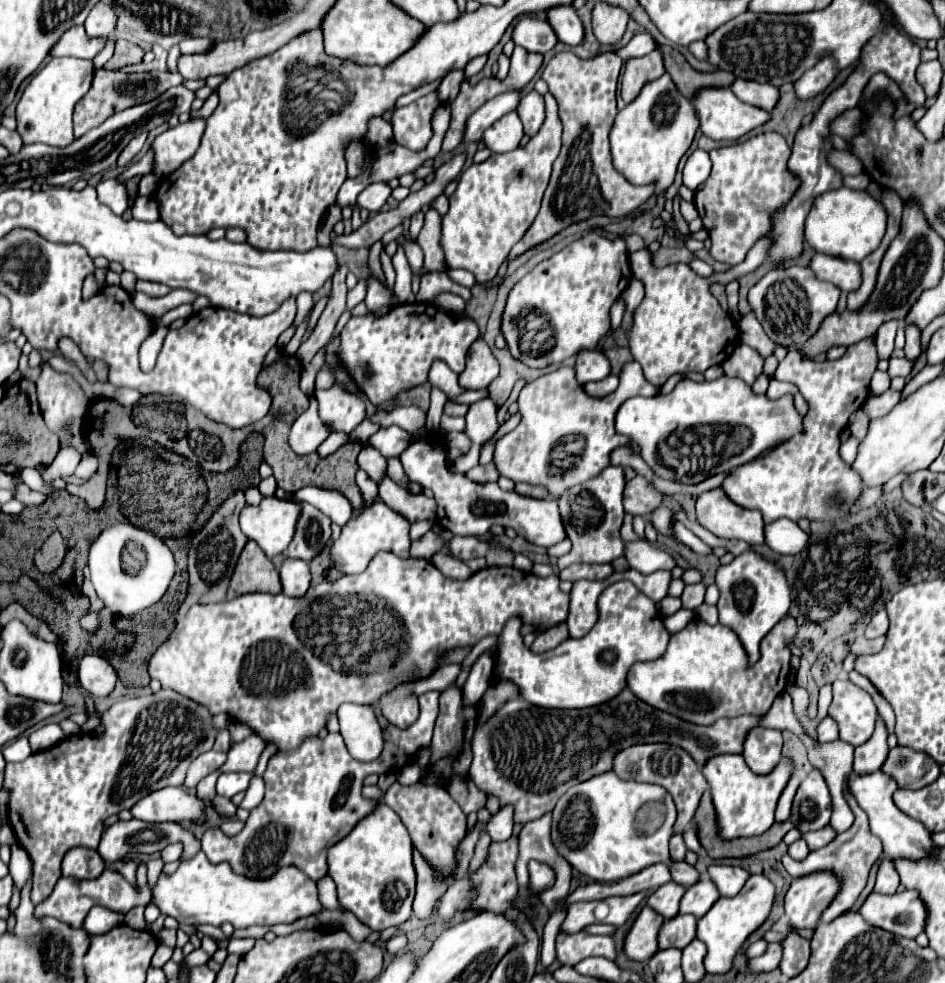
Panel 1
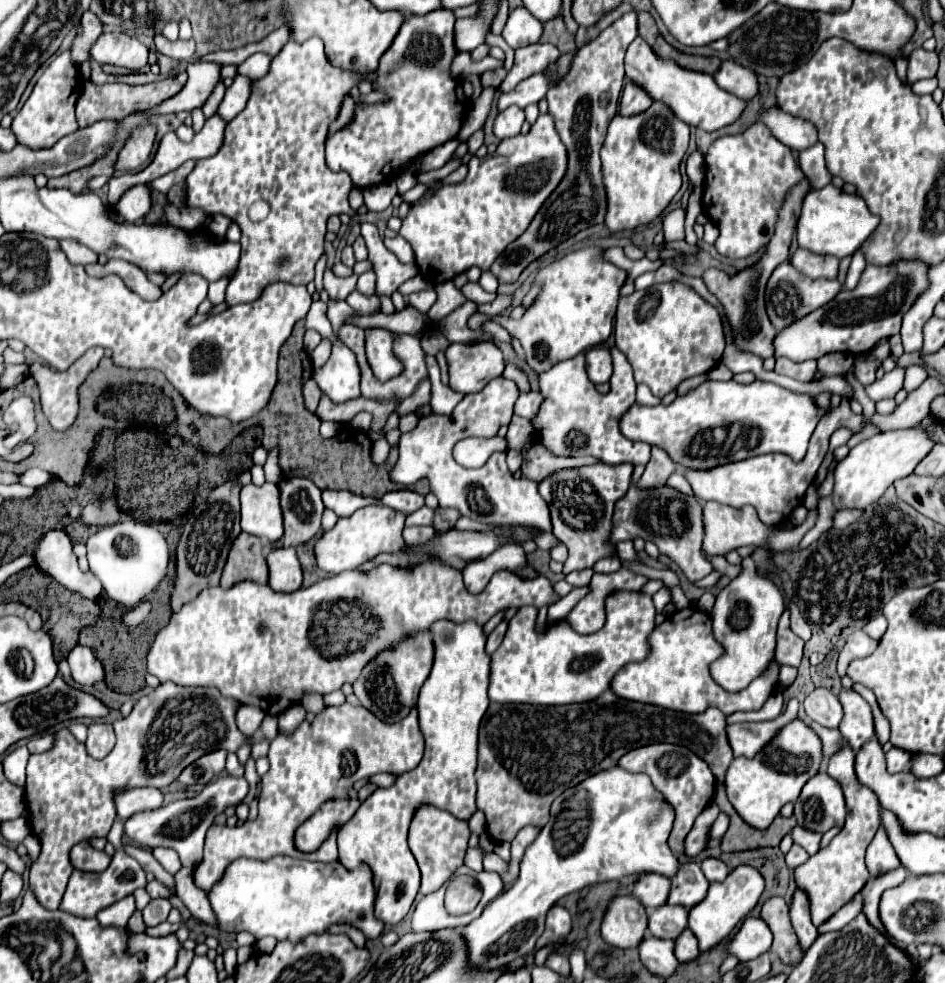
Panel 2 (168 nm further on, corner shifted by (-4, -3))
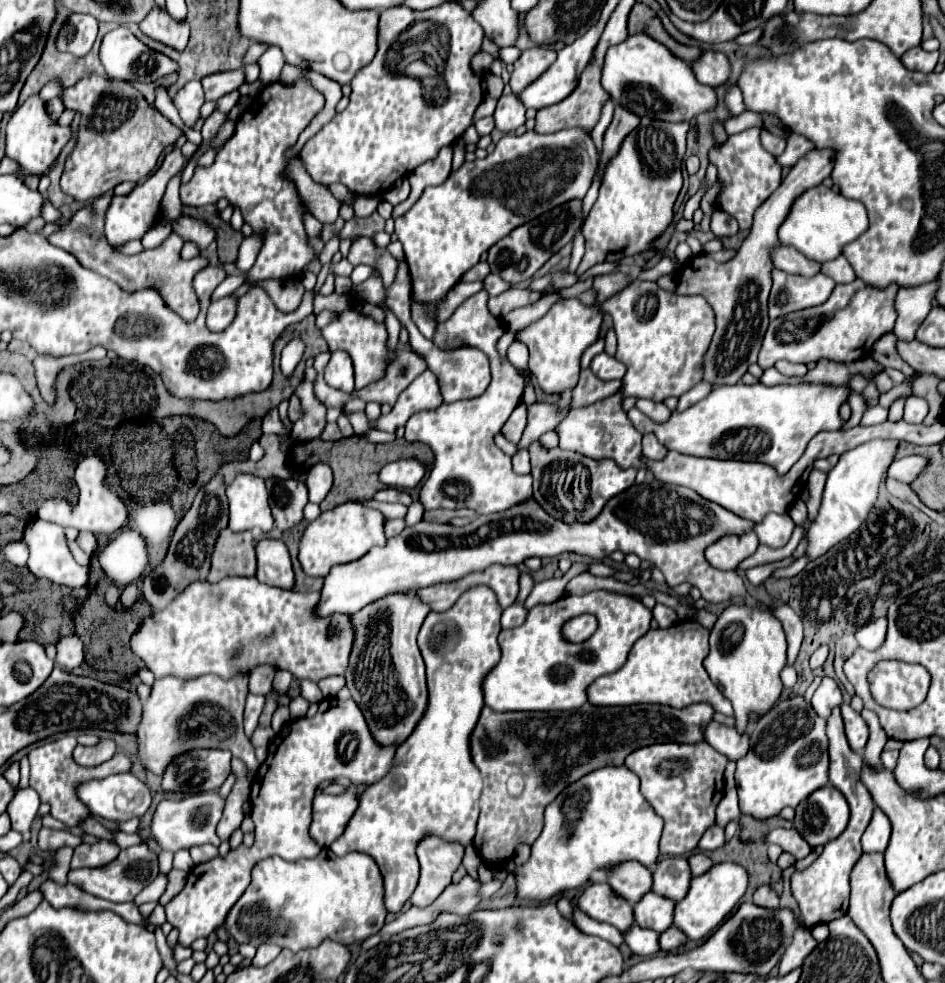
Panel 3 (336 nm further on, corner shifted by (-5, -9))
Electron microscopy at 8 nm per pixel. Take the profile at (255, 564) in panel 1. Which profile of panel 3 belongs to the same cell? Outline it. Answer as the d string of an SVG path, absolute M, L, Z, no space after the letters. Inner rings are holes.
M227 532L219 534L215 544L215 556L211 558L209 582L219 582L229 576L255 576L257 558L251 532Z

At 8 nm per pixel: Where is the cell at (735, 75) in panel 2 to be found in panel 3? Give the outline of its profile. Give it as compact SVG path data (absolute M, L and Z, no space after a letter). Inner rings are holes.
M705 52L699 58L699 64L693 64L693 72L701 84L717 88L729 82L731 64L721 52Z

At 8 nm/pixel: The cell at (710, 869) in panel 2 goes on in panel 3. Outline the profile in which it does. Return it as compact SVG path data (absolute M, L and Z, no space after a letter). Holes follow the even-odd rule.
M693 854L693 856L689 858L689 864L691 864L691 872L693 872L693 876L701 876L701 874L705 874L705 872L709 872L711 866L713 866L711 858L707 858L705 854Z

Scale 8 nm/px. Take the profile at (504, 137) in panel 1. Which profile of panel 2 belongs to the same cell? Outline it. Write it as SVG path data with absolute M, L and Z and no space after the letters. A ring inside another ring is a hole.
M508 106L506 110L498 112L494 120L494 134L504 140L520 134L520 126L524 122L524 110L518 106Z

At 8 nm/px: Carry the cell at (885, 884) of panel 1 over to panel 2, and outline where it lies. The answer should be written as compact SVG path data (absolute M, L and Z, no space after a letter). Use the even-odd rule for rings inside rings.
M880 824L870 846L866 848L866 866L872 876L878 876L882 872L898 868L898 864L900 864L900 860L896 856L896 850L888 840L886 828Z

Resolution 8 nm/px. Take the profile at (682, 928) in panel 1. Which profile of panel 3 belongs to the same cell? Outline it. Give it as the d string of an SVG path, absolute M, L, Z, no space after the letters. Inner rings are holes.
M651 892L635 906L635 924L639 924L641 928L655 930L657 934L663 934L667 928L673 926L673 914L675 902L655 896Z

